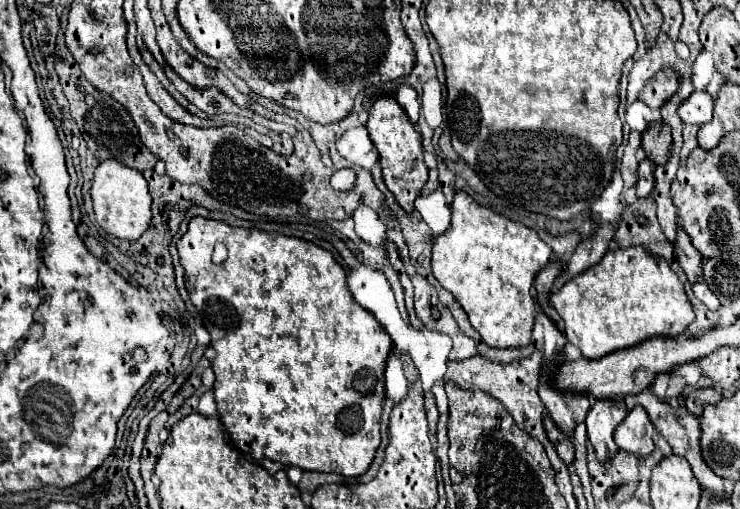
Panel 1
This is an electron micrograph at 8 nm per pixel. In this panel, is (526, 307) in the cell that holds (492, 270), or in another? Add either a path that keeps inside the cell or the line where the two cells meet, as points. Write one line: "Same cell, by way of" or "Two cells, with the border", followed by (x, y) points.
Same cell, by way of (521, 285)

